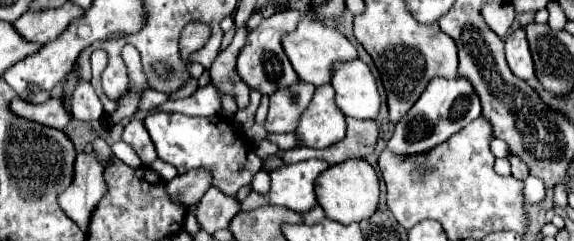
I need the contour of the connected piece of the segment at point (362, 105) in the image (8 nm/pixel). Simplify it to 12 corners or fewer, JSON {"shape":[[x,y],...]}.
{"shape":[[361,59],[337,63],[331,85],[347,117],[377,119],[381,97]]}

